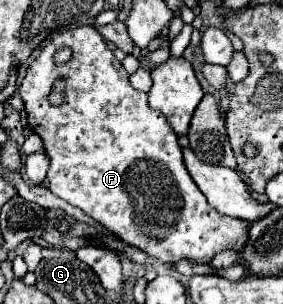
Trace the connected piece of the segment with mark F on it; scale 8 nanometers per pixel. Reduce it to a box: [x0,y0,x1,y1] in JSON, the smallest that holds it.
[20,25,248,265]

